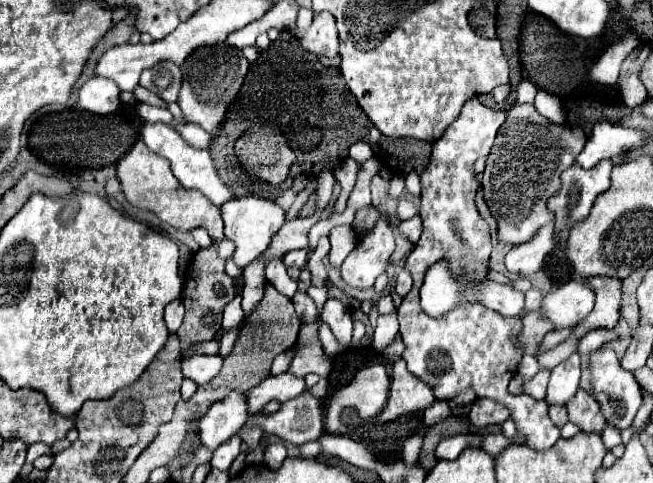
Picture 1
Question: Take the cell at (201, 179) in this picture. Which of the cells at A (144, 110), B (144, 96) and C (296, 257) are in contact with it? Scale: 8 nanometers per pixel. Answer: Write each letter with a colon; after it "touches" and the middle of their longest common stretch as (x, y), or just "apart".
A: touches (156, 122)
B: apart
C: apart

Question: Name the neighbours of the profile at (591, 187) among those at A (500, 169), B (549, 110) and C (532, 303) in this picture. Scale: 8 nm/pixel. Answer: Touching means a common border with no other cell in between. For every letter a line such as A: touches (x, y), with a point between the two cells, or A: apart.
A: touches (556, 192)
B: apart
C: apart

